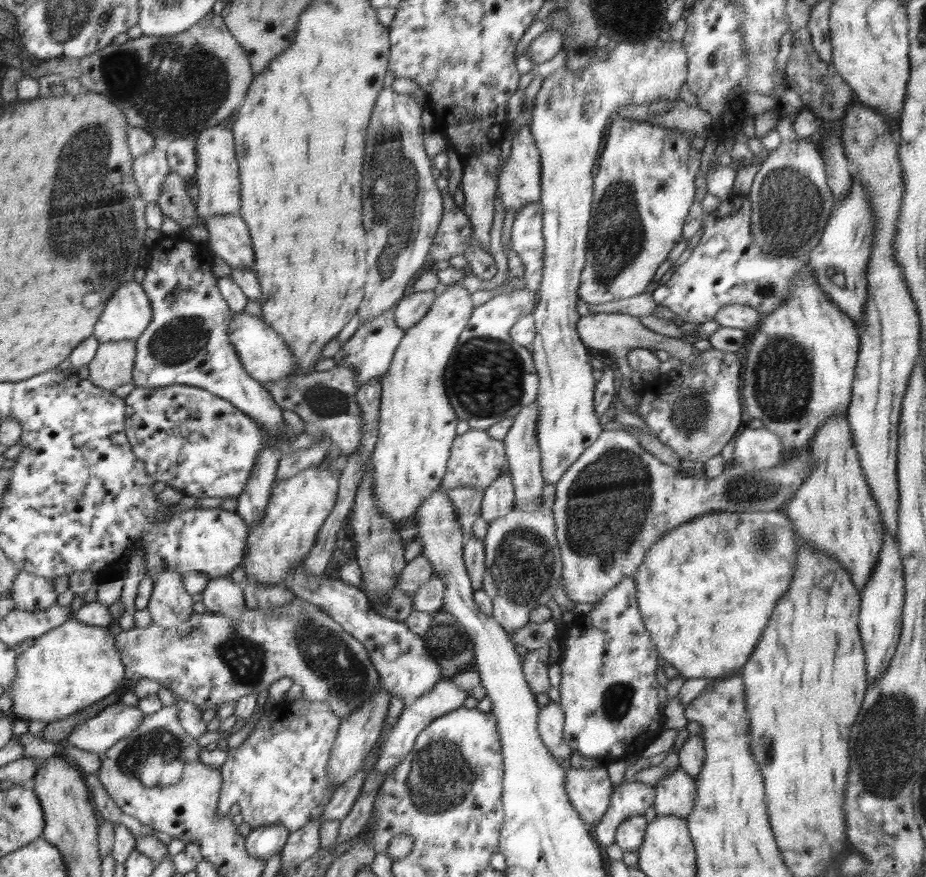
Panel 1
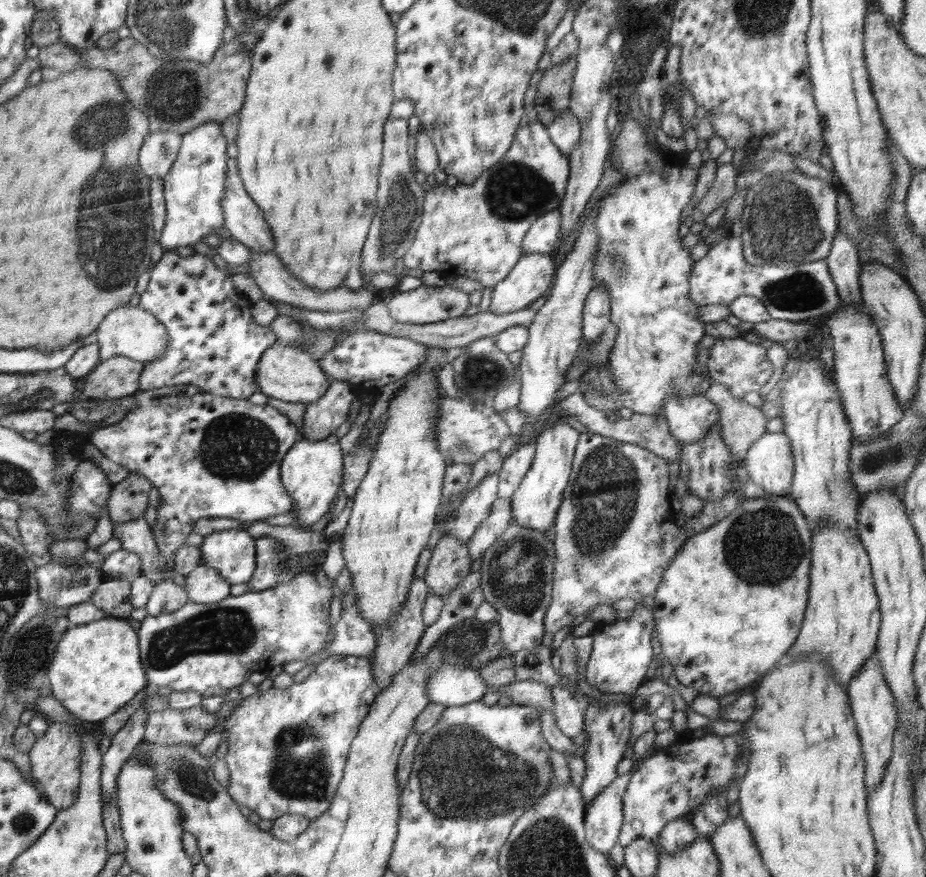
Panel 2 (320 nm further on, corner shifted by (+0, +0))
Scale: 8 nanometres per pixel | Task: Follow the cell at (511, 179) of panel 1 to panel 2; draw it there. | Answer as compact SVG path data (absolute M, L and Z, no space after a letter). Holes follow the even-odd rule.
M540 121L530 123L530 126L522 126L520 130L516 132L514 136L514 141L506 155L498 164L494 164L494 167L488 168L485 172L482 172L482 175L474 180L474 184L456 184L456 186L448 187L446 184L437 184L434 187L425 186L425 195L424 202L422 207L422 218L420 226L418 226L415 236L415 241L406 256L402 257L402 262L406 268L421 268L424 271L437 271L446 274L447 272L456 272L459 269L464 269L464 275L472 280L478 280L480 284L483 284L484 287L493 287L496 286L499 282L502 282L508 273L514 268L514 265L518 262L523 256L522 252L522 240L530 225L537 219L540 218L546 212L552 212L554 209L558 209L563 201L567 181L569 178L570 164L569 157L564 156L556 146L554 142L550 140L548 132L546 132L546 125L541 124Z

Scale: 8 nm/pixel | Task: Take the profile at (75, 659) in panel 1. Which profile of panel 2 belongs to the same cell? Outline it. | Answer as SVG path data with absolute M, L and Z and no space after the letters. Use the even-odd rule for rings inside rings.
M105 617L89 624L69 629L58 644L54 659L46 669L47 679L52 687L52 696L69 709L81 721L96 723L109 719L110 715L130 703L143 688L148 687L147 678L138 652L136 630L125 618Z

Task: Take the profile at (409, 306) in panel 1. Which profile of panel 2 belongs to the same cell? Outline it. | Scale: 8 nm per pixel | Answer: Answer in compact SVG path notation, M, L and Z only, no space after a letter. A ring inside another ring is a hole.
M422 284L414 290L396 293L387 308L399 323L426 324L463 316L470 305L469 294L461 289Z

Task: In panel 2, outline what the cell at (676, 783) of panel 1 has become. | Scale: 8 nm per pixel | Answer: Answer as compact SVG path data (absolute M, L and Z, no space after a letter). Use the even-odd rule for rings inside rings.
M677 818L669 822L658 835L659 851L676 854L688 848L699 834L688 818Z

